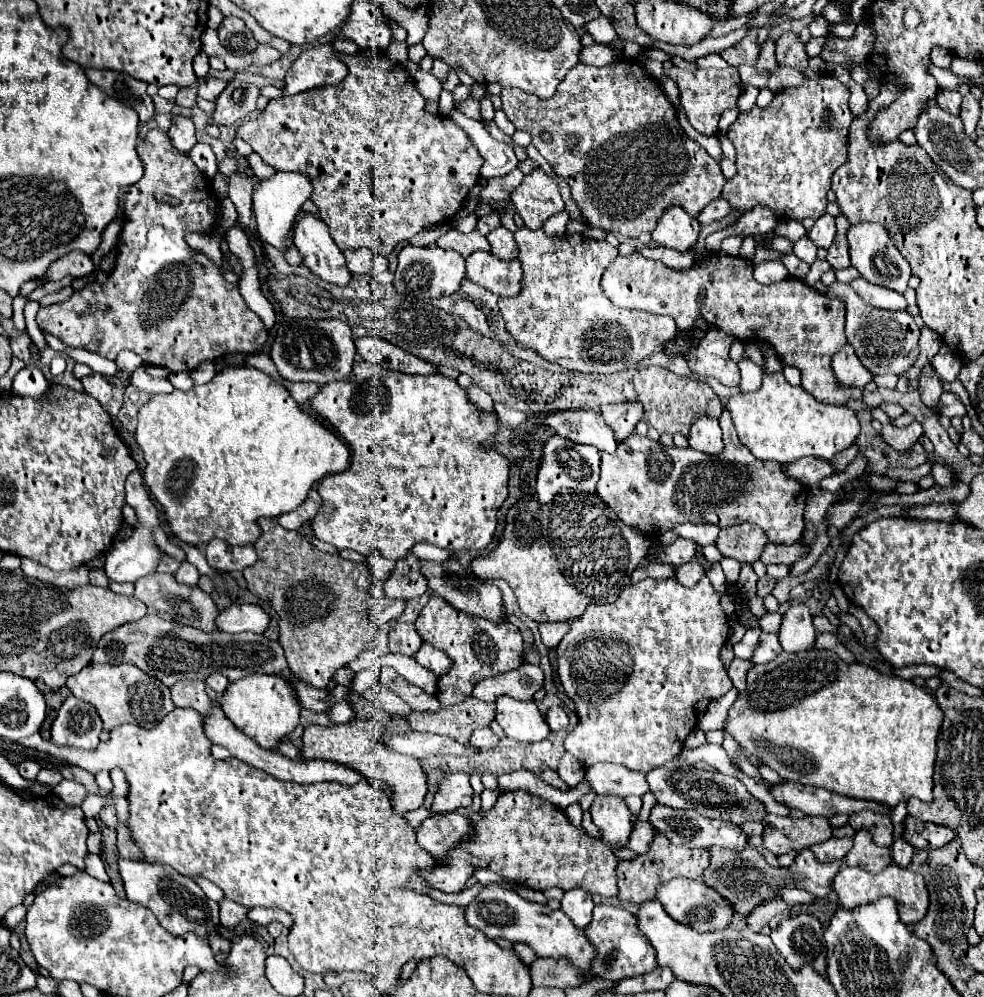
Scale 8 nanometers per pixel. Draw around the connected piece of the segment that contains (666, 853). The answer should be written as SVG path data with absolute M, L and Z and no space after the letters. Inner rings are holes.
M657 835L651 851L641 855L635 863L635 871L633 871L633 891L629 891L629 861L619 861L617 867L617 875L619 875L619 899L623 901L631 901L635 905L655 899L657 895L657 885L671 881L675 877L689 877L689 879L701 879L701 873L705 873L705 869L709 867L709 851L707 849L691 849L685 845L673 845L665 835Z

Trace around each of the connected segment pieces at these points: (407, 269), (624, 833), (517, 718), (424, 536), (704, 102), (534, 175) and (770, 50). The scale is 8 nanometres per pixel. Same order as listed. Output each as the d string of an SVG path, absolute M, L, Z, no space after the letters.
M407 245L399 253L399 265L395 271L393 285L401 295L415 295L419 299L437 299L457 291L463 277L465 277L465 259L459 253L451 249L441 249L437 245L433 247Z
M597 795L593 807L589 809L593 823L599 829L599 839L615 845L617 849L627 849L631 837L631 811L621 797Z
M505 695L497 697L495 721L503 727L509 739L535 743L549 735L549 725L545 725L545 717L533 699L519 701Z
M357 357L353 373L343 381L321 387L311 405L337 427L353 453L343 473L327 475L317 487L323 505L313 519L315 537L337 549L353 549L365 557L377 553L387 559L407 555L421 541L453 553L489 547L497 527L497 509L507 497L509 461L493 447L485 449L497 437L497 415L479 411L455 379L393 373Z
M733 67L725 69L687 69L687 71L673 71L665 69L663 71L667 77L671 77L679 91L681 91L681 105L689 117L689 123L693 125L695 131L703 135L715 135L719 117L725 109L731 109L737 105L737 99L741 95L741 79L739 71Z
M541 167L523 177L521 185L513 189L511 201L529 229L541 229L551 215L565 209L557 183Z
M765 41L761 45L761 53L757 59L757 67L759 69L767 69L767 71L775 71L777 69L777 57L775 57L775 41Z

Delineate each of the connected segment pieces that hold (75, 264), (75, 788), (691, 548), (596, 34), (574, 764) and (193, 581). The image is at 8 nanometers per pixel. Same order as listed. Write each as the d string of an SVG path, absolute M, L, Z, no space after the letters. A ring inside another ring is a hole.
M71 251L53 263L53 267L45 273L45 277L49 281L57 281L57 279L63 279L65 275L87 277L93 271L95 271L95 263L93 263L91 255L81 253L81 251Z
M63 779L59 785L55 785L53 793L57 797L61 797L65 801L65 805L73 805L73 807L79 807L83 803L83 799L87 797L87 791L83 789L81 783L67 781L67 779Z
M677 539L669 547L665 547L665 551L659 555L659 561L669 563L669 565L683 565L683 563L687 563L687 561L691 561L695 557L695 551L697 551L695 541Z
M597 17L593 19L587 27L587 33L597 41L597 43L613 43L617 39L617 31L613 29L613 21L609 21L609 17Z
M565 753L563 759L559 761L557 773L565 779L565 783L567 783L569 787L577 787L577 785L583 781L583 777L585 777L583 765L581 765L573 755L569 755L569 753Z
M183 561L181 567L179 567L179 571L175 573L175 579L177 579L179 583L185 583L185 585L197 585L199 571L197 571L197 567L195 567L193 563Z

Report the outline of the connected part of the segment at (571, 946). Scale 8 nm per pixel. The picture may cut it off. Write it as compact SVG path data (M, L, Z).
M495 885L485 887L469 903L469 907L465 909L465 919L469 921L469 925L483 931L491 939L503 937L511 943L527 943L537 953L537 957L565 957L573 967L581 969L585 977L589 977L589 965L593 965L593 957L597 957L597 951L593 949L593 945L589 945L583 929L577 929L561 909L553 911L547 905L527 901L515 891L507 891Z

